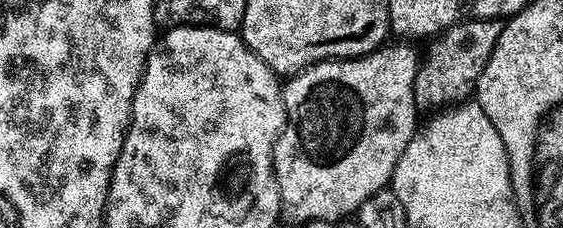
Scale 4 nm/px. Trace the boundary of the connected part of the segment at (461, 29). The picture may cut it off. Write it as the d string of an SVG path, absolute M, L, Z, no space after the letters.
M464 20L438 35L430 43L432 46L428 48L415 77L413 96L416 111L443 112L468 101L474 95L475 81L481 76L502 31L503 22L499 20Z

